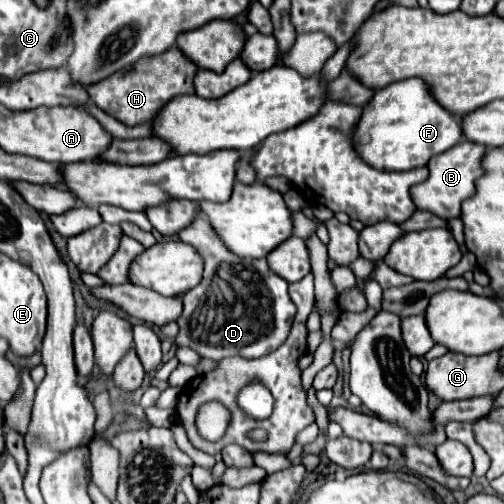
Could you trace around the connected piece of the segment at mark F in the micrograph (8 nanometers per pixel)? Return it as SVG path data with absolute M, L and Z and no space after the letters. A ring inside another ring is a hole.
M408 78L376 90L372 102L362 108L362 118L354 134L356 152L378 170L414 170L430 162L432 156L456 146L462 126L434 96L428 82Z

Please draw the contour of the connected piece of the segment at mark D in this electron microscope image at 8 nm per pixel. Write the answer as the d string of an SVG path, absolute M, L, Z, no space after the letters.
M196 218L196 222L178 236L182 242L194 246L204 256L204 278L194 290L182 296L184 312L178 318L180 334L176 336L176 346L188 346L210 360L220 360L226 356L258 358L276 350L286 340L296 314L296 306L288 296L288 282L270 270L266 258L240 258L230 254L212 224L204 218Z

